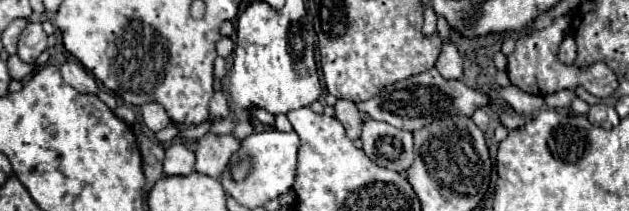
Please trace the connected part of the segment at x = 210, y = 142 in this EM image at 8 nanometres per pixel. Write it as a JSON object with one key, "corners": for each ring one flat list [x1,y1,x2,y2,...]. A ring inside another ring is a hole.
{"corners":[[207,132,199,140,199,146,195,150,197,154,195,170,211,178,219,178,233,152,237,152,237,148,241,148,241,138,237,138,235,134]]}

